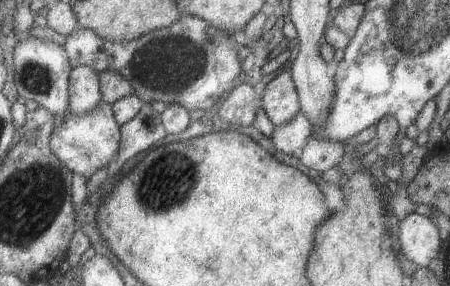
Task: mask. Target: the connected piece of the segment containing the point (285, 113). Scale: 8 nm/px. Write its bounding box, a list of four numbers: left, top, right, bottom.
[263,70,300,127]

